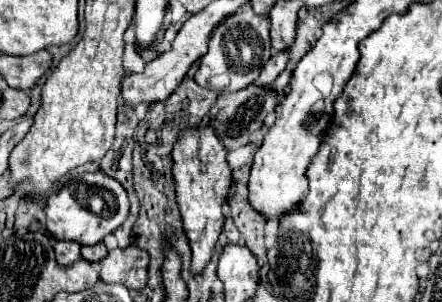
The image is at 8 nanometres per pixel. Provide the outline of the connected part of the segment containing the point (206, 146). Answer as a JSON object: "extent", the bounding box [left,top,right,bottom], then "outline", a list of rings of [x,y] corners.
{"extent":[172,125,232,275],"outline":[[[210,125],[198,129],[184,129],[178,135],[172,151],[172,175],[176,185],[176,201],[184,219],[184,231],[192,247],[192,273],[200,275],[200,269],[210,261],[214,243],[224,225],[222,203],[228,199],[228,189],[232,185],[232,173],[226,161],[226,147],[216,137]]]}

